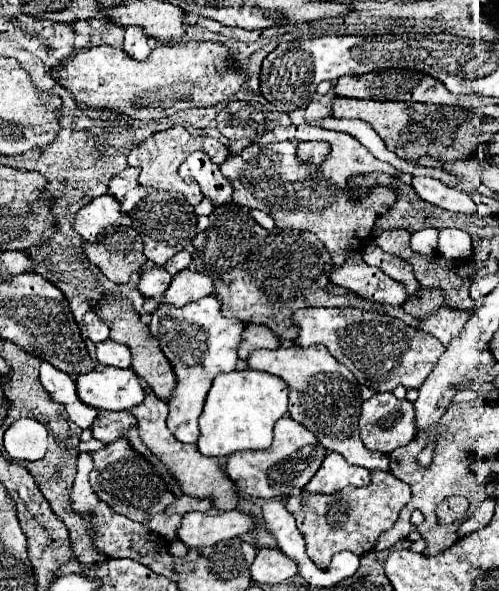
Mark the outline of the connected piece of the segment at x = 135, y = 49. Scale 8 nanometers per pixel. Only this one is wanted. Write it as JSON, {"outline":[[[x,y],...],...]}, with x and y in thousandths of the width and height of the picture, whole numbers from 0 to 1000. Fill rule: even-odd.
{"outline":[[[253,46],[248,49],[248,86],[265,93],[269,100],[293,100],[301,93],[301,76],[297,76],[297,59],[281,52],[281,46]]]}

